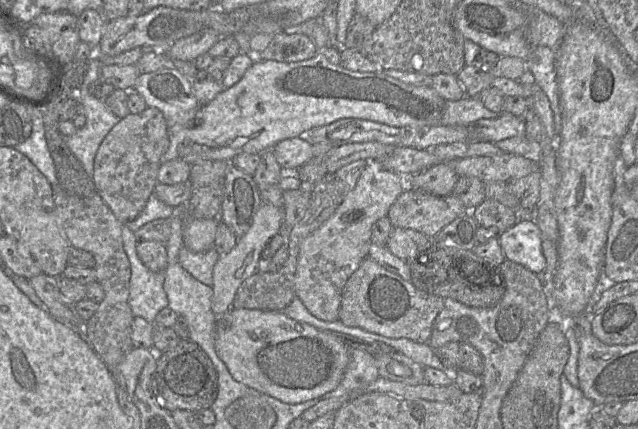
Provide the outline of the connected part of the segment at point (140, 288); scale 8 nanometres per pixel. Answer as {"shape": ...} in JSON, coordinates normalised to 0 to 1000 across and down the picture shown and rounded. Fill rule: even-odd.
{"shape":[[[197,524],[191,529],[191,562],[205,625],[202,713],[212,739],[241,753],[245,734],[263,716],[263,695],[255,674],[259,632],[240,634],[223,613],[213,583],[216,562]]]}

